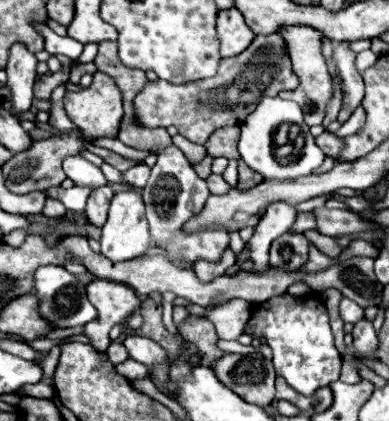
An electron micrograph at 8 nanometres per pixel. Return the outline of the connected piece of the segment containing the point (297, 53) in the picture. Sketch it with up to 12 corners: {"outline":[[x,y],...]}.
{"outline":[[280,27],[300,79],[280,97],[300,105],[306,125],[322,125],[332,77],[322,33]]}

